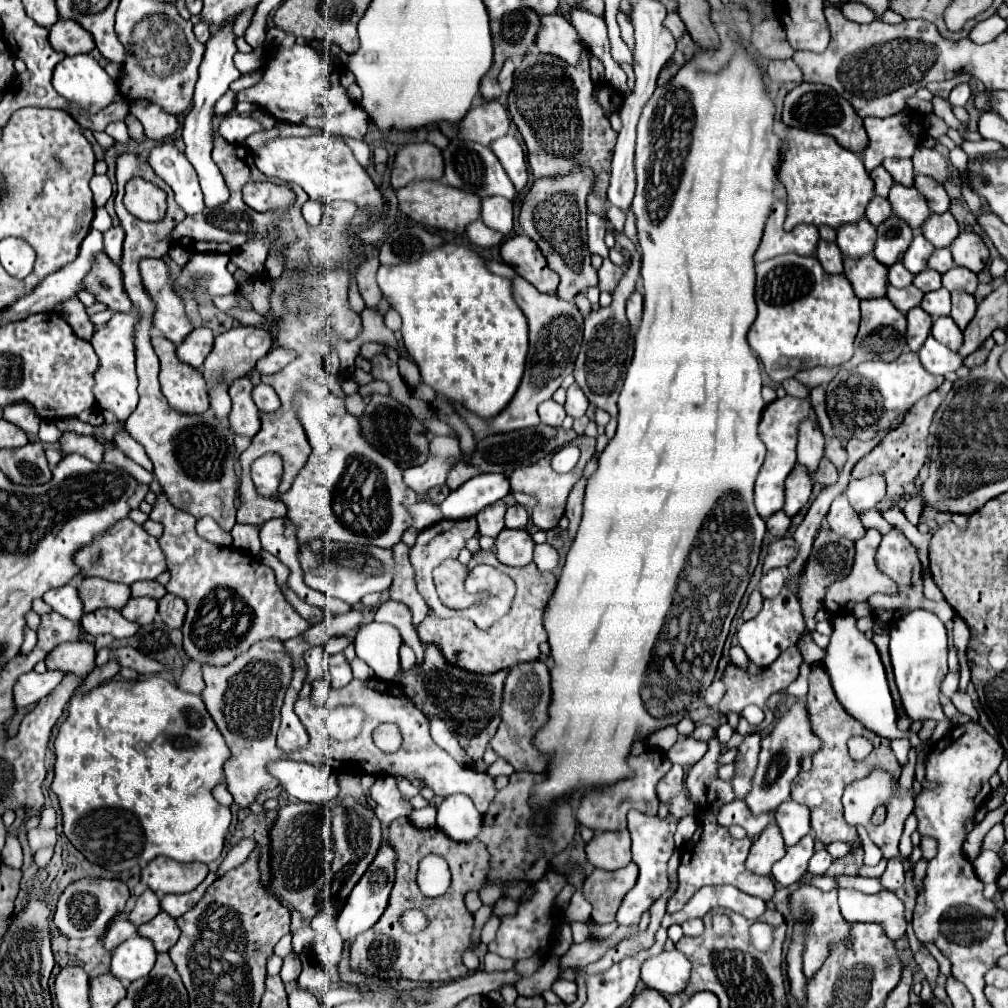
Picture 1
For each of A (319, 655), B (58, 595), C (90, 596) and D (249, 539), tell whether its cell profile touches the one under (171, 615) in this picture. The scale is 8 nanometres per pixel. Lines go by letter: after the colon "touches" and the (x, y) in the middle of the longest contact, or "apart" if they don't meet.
A: apart
B: apart
C: apart
D: apart

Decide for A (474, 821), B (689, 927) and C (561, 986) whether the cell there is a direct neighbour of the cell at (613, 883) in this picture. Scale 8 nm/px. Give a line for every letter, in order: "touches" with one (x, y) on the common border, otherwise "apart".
A: apart
B: apart
C: apart

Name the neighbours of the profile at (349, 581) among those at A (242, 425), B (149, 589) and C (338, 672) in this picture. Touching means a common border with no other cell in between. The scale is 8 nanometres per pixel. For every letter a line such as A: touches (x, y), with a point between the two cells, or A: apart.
A: apart
B: apart
C: apart

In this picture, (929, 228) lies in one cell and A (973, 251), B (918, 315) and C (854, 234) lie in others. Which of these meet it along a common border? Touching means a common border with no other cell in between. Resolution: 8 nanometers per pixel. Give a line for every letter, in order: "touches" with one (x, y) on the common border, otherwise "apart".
A: touches (954, 239)
B: apart
C: apart

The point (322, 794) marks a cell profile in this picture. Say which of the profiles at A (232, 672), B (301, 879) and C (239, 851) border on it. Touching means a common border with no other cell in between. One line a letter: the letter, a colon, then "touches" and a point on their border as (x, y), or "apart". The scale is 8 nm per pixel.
A: touches (272, 773)
B: touches (326, 801)
C: apart

